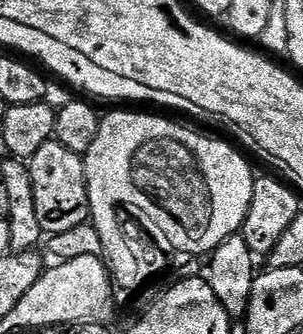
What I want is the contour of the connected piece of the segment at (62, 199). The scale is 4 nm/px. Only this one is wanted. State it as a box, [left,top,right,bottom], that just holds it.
[28,140,90,235]

